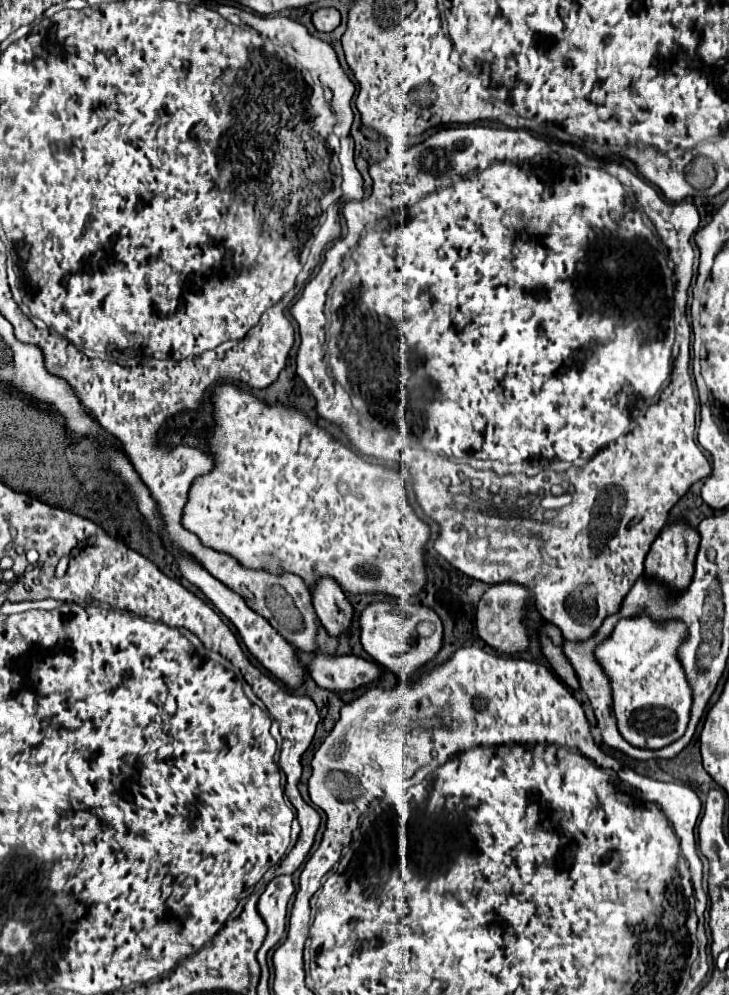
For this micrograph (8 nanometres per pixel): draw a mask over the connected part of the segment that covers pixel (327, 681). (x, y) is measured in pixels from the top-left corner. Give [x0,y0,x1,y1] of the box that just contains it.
[309,652,381,694]

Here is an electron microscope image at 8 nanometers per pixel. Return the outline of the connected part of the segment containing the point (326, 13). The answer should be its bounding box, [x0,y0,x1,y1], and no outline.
[313,8,341,32]

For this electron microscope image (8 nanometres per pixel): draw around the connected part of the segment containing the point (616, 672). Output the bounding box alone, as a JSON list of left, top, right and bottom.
[595,616,691,748]

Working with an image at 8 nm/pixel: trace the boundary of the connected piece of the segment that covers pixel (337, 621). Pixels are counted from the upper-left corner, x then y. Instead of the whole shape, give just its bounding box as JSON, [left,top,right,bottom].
[311,578,353,638]

